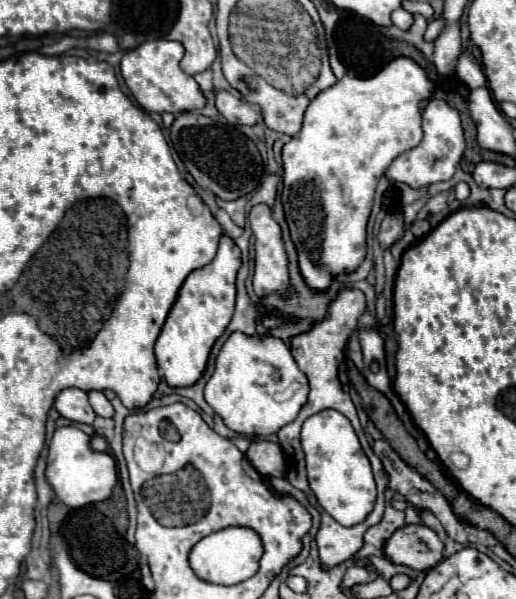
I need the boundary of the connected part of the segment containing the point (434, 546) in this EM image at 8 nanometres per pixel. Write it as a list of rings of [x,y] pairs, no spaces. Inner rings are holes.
[[[423,524],[399,528],[385,544],[389,560],[413,570],[429,570],[437,566],[443,560],[443,550],[445,546],[439,536]]]

